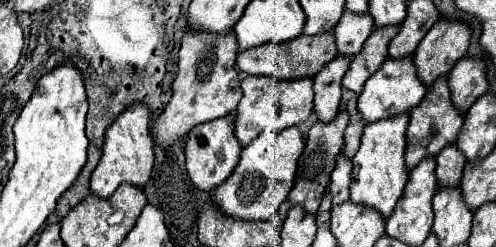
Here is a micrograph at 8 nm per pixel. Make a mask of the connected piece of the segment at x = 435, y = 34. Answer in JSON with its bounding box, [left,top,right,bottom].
[413,21,471,87]

